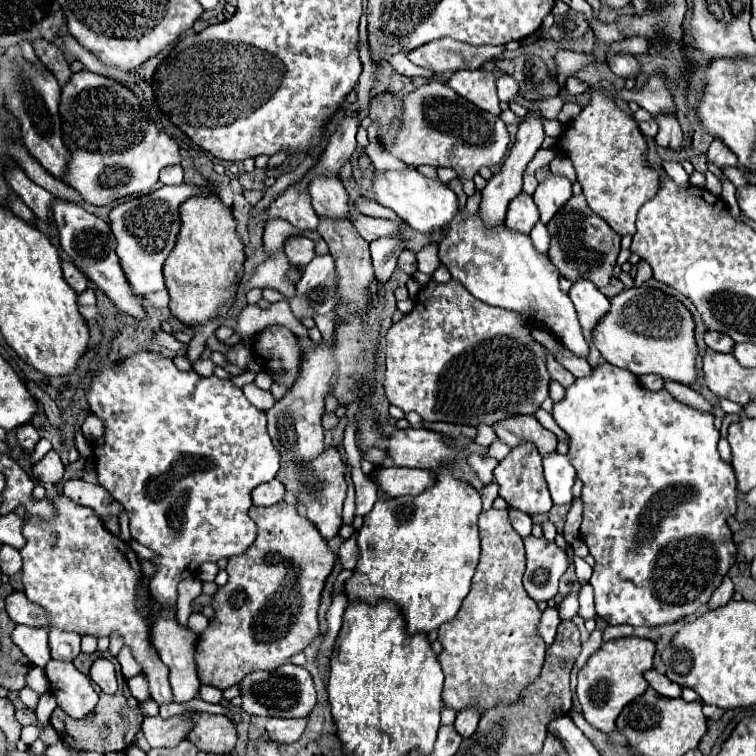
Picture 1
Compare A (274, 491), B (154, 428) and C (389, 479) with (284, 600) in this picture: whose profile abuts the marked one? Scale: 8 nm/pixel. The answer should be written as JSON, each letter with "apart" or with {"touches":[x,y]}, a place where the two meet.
{"A":{"touches":[269,505]},"B":{"touches":[255,534]},"C":"apart"}

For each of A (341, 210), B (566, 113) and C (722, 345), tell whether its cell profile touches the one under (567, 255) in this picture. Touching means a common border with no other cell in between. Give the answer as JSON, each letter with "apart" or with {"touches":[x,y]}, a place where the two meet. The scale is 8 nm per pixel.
{"A":"apart","B":"apart","C":"apart"}

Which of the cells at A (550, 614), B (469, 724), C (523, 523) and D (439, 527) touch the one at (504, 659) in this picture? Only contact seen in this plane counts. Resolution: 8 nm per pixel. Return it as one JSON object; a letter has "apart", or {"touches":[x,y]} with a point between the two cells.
{"A":{"touches":[538,632]},"B":{"touches":[468,707]},"C":{"touches":[513,526]},"D":{"touches":[473,574]}}

